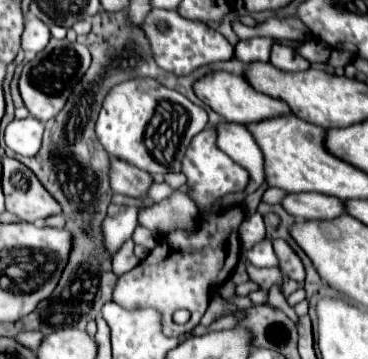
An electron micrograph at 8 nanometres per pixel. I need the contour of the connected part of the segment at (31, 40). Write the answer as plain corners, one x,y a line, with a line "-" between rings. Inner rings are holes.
29,16
25,20
25,30
23,30
23,38
21,38
23,50
41,52
47,44
49,44
49,28
35,16

